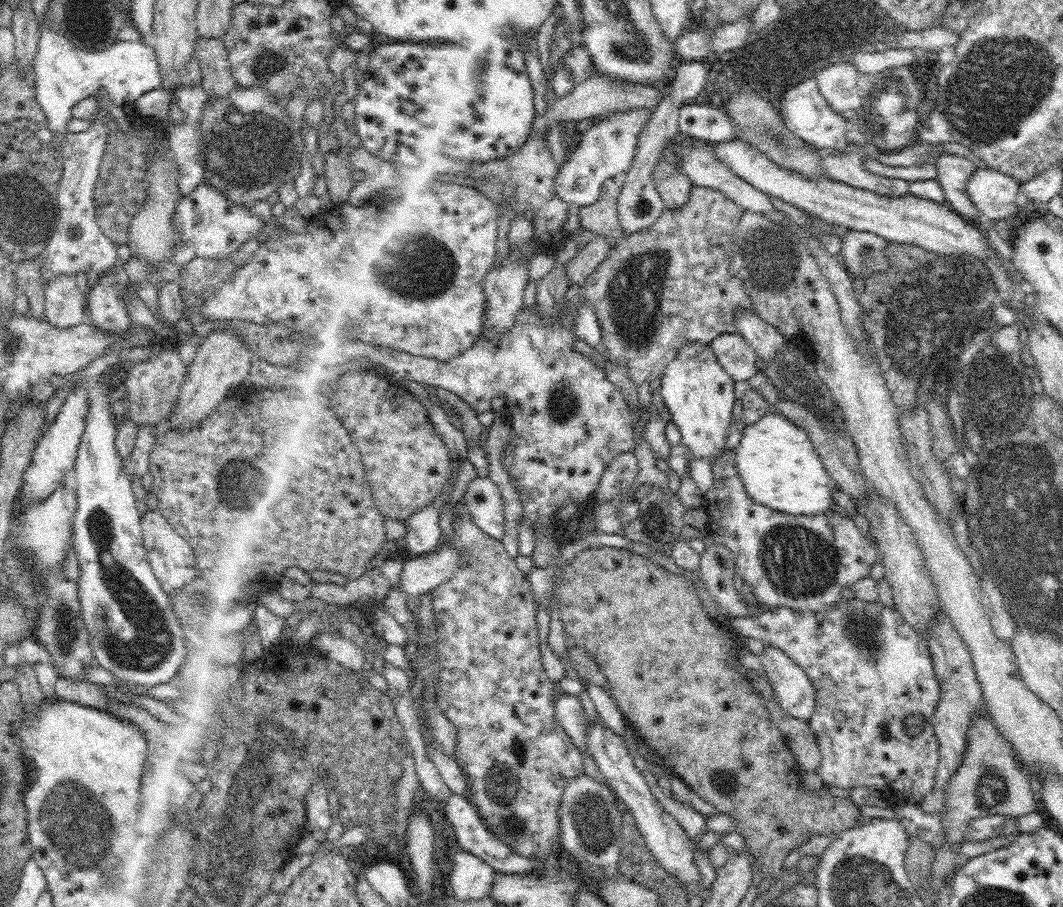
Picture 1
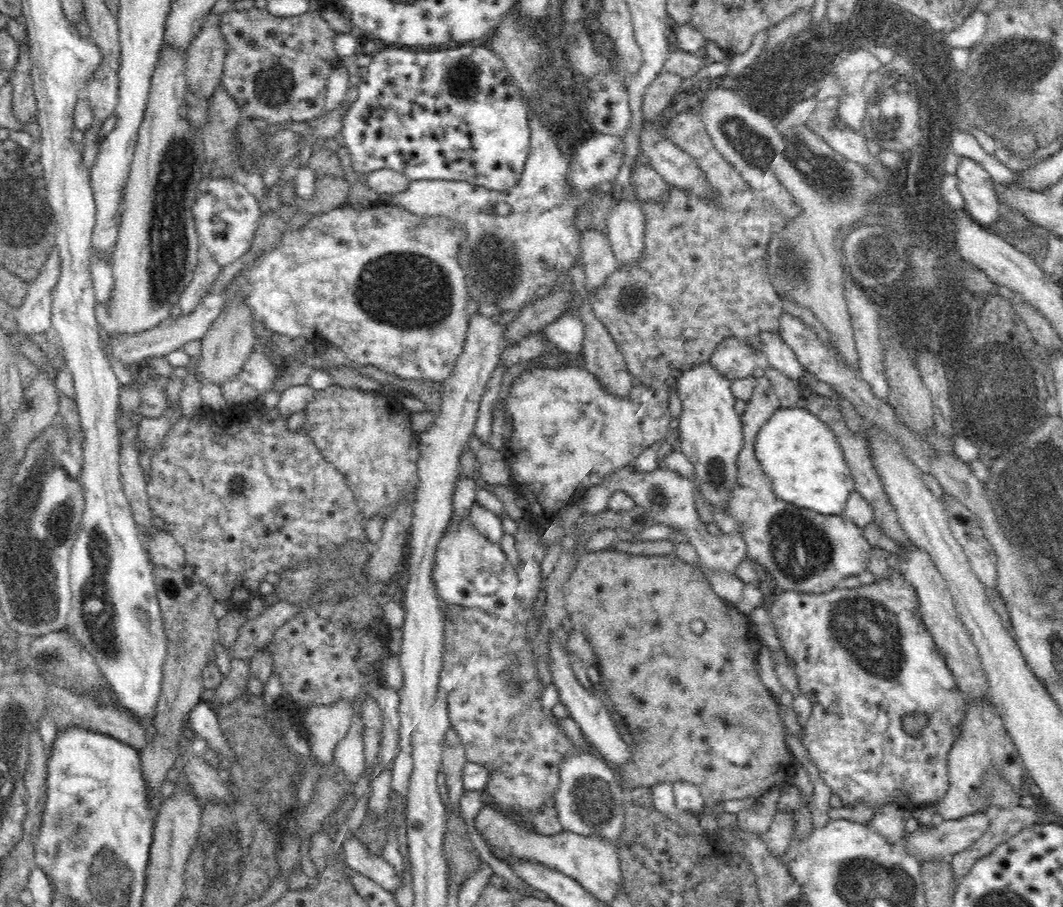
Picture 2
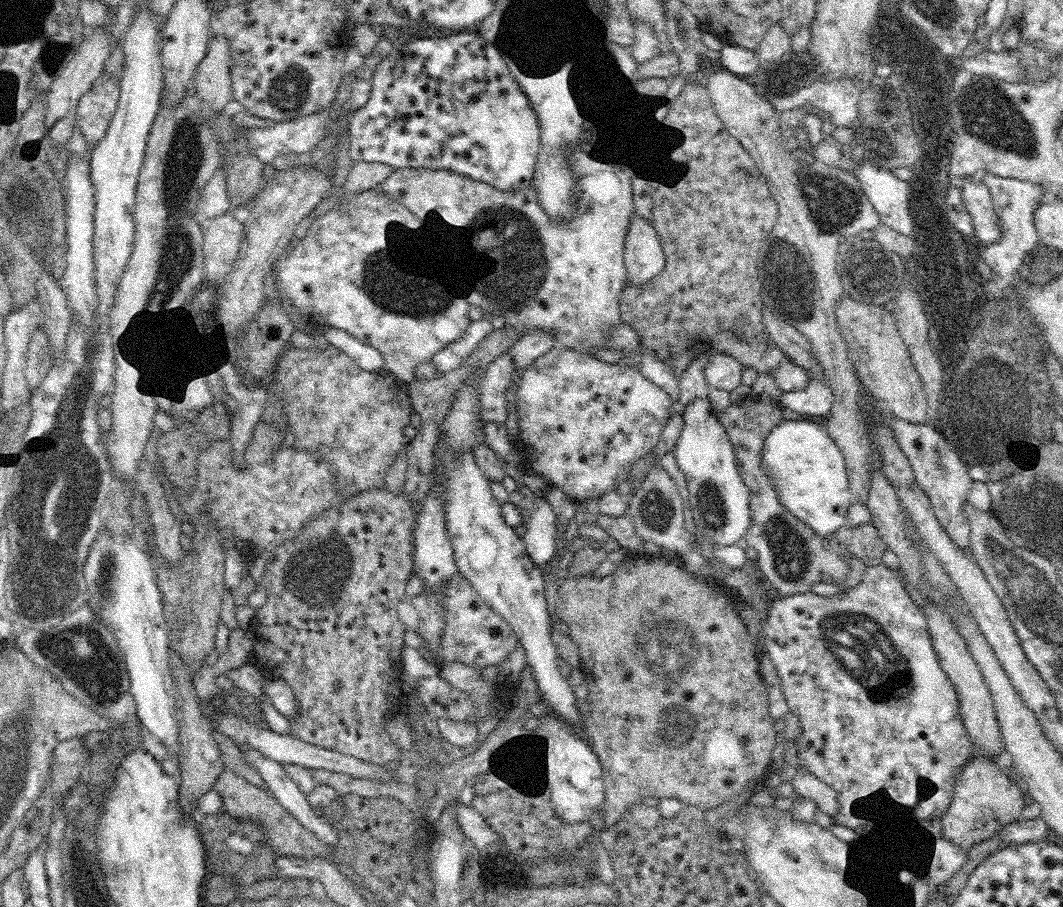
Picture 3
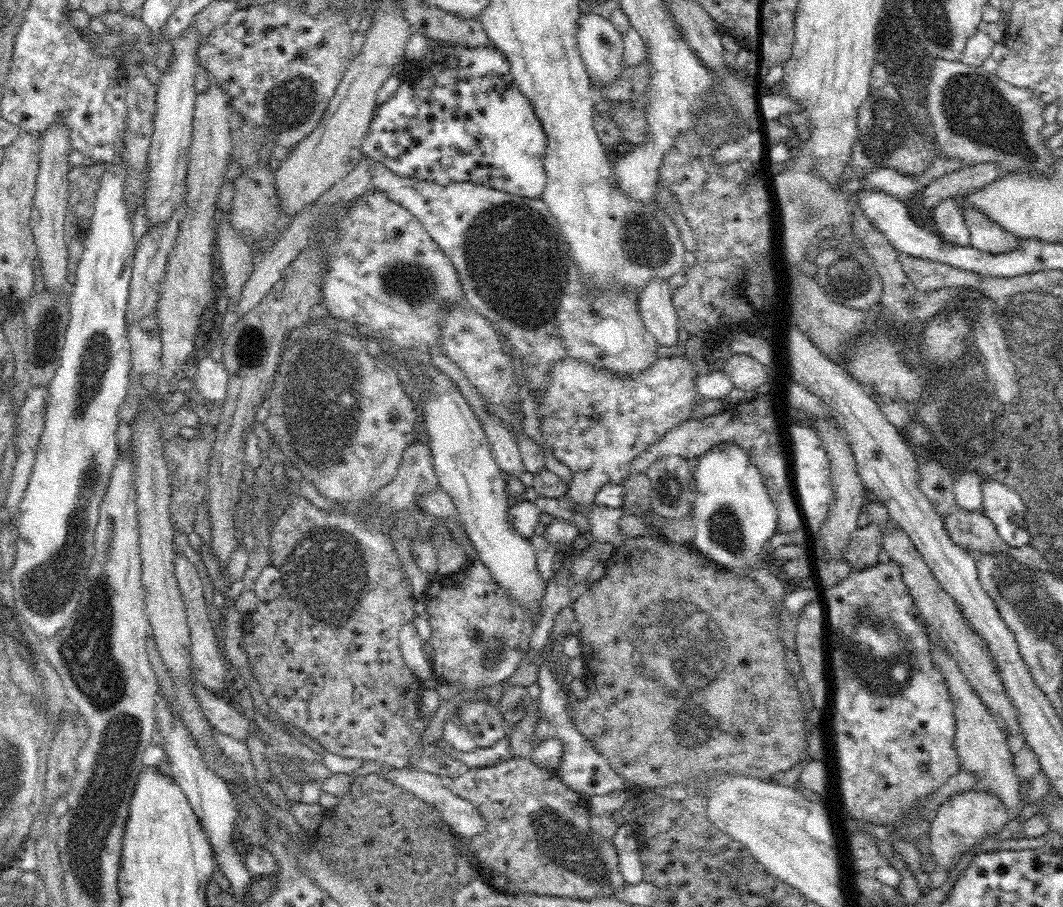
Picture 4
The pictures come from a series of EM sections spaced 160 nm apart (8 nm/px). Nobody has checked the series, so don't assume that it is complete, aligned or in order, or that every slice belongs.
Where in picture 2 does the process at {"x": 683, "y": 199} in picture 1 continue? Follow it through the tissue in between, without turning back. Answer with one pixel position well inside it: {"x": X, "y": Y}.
{"x": 649, "y": 185}

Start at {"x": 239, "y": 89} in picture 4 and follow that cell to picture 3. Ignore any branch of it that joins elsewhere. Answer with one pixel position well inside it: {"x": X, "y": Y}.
{"x": 287, "y": 55}

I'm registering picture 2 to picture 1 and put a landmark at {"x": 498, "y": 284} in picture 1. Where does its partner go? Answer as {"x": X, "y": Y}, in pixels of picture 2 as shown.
{"x": 488, "y": 303}

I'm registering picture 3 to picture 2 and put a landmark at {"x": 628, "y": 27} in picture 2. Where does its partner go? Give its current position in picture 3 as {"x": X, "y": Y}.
{"x": 635, "y": 15}

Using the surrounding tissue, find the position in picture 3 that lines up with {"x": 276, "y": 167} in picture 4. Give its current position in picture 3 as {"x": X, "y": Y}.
{"x": 272, "y": 167}

